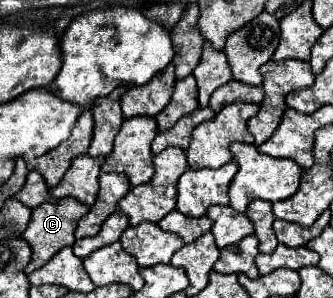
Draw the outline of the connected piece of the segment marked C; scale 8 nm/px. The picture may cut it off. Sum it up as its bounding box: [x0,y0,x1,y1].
[21,197,89,274]

